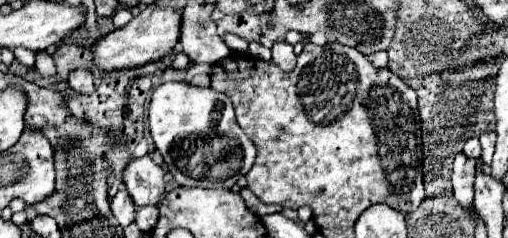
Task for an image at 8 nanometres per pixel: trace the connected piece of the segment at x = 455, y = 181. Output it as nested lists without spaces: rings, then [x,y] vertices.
[[[458,153],[456,159],[454,159],[452,185],[454,185],[454,197],[460,201],[462,207],[470,207],[470,205],[472,205],[476,163],[478,163],[476,159],[464,157],[464,153]]]

